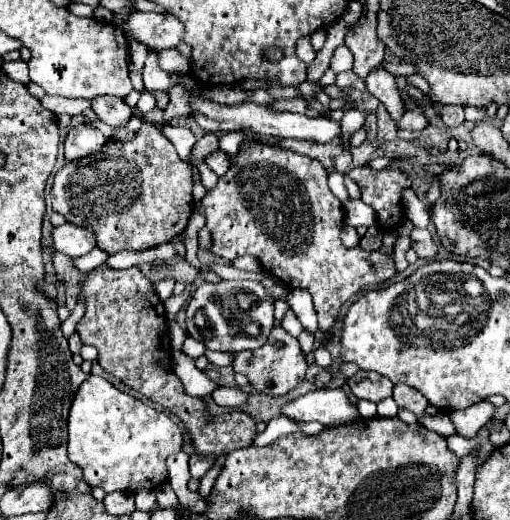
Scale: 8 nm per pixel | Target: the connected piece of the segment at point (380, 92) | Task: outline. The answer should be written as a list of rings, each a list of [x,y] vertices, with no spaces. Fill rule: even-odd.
[[[378,66],[366,76],[366,86],[368,86],[368,92],[386,106],[390,118],[398,122],[402,118],[402,112],[406,110],[400,100],[400,90],[396,88],[396,78]]]

